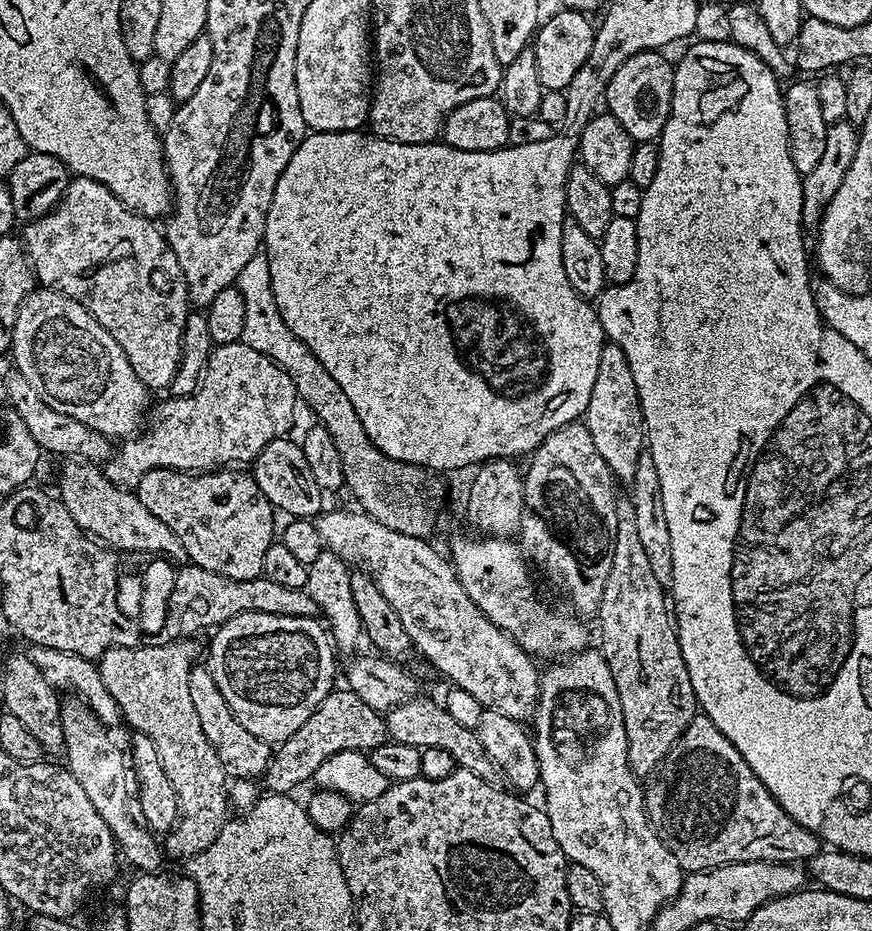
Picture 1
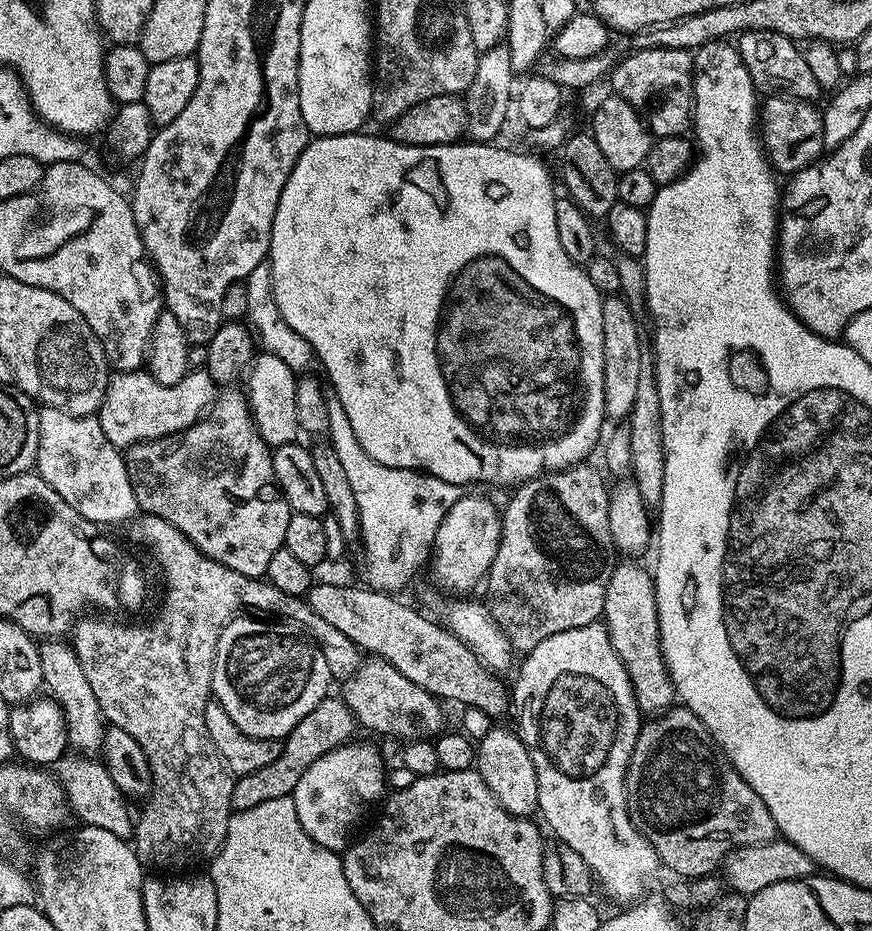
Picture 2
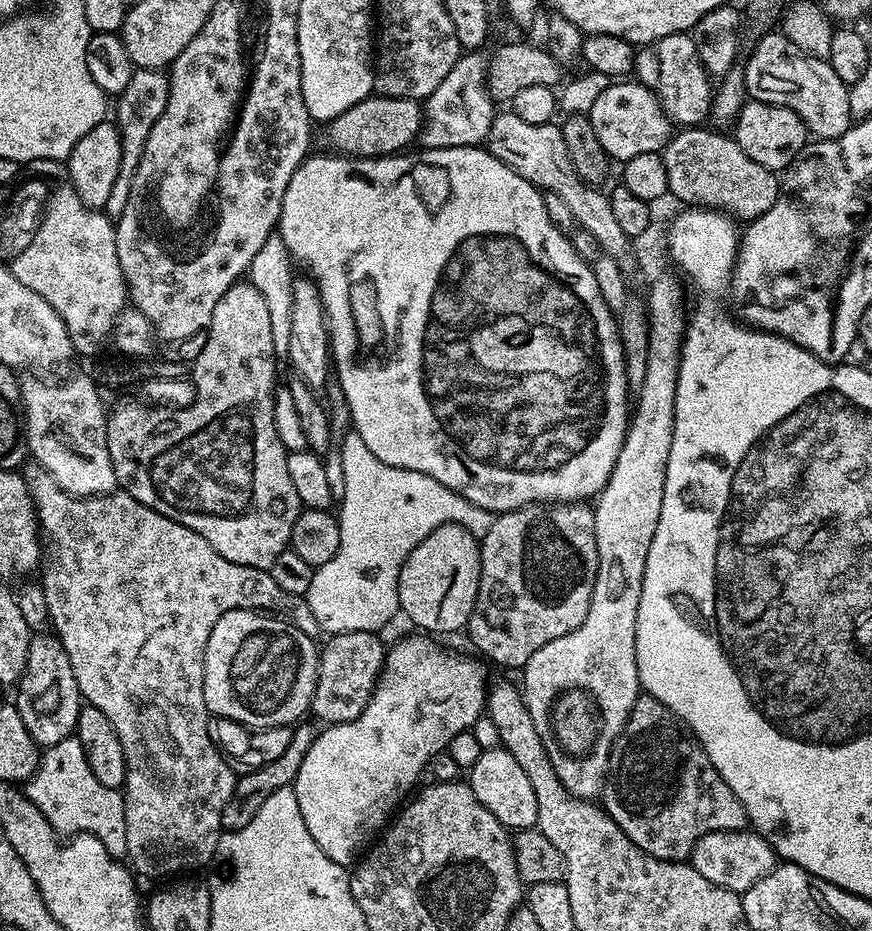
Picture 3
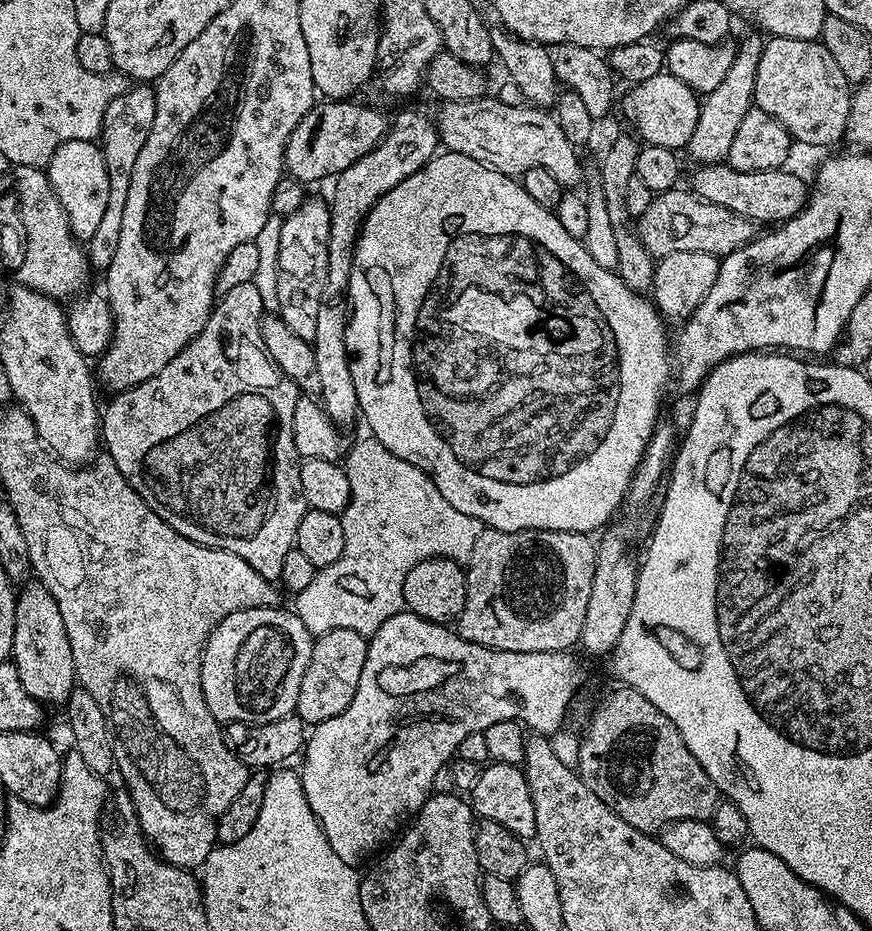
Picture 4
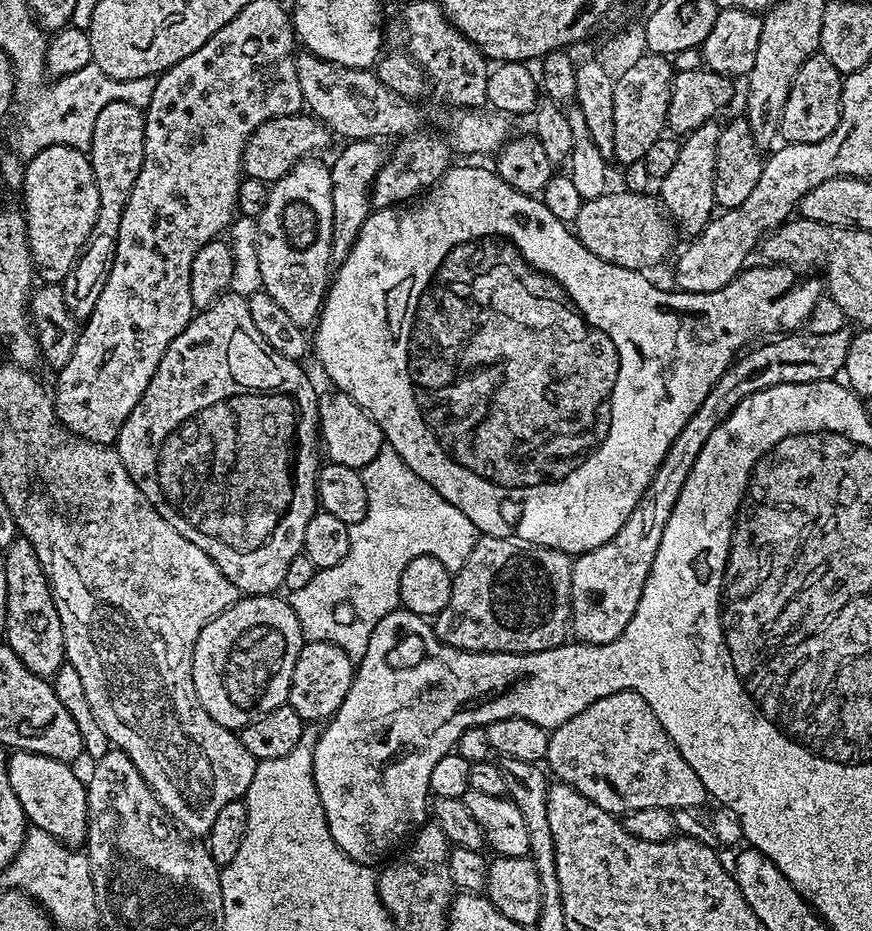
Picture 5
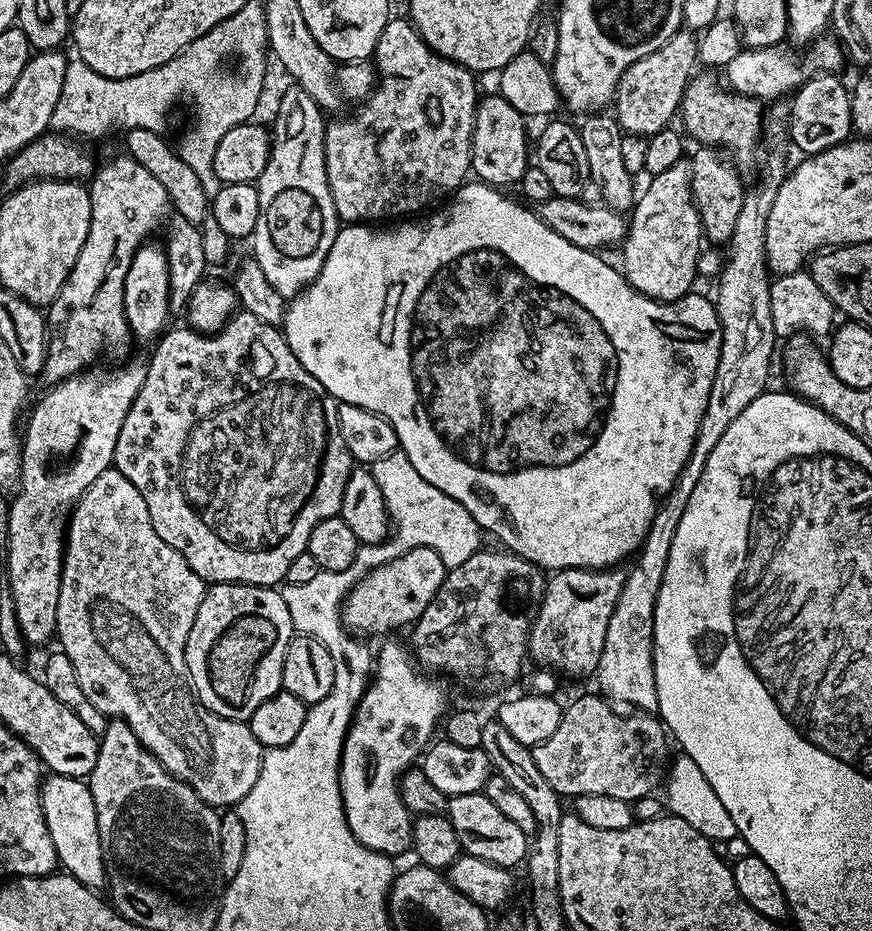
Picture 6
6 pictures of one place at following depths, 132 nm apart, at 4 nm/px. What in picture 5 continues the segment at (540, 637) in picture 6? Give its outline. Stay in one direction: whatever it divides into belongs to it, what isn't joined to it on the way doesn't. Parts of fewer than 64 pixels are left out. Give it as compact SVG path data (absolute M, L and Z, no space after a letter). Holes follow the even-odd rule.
M836 328L833 332L786 332L749 347L733 360L710 394L706 394L702 406L690 414L690 422L682 426L678 438L670 442L666 458L662 458L654 478L650 478L650 486L646 486L642 498L638 498L638 506L630 510L630 518L622 522L622 530L618 530L610 542L589 552L581 552L573 559L570 632L579 643L614 642L614 638L630 626L630 618L634 618L634 610L638 610L650 566L654 566L654 554L658 554L658 545L662 543L662 530L666 530L666 522L670 522L674 502L678 502L678 494L682 494L682 486L686 486L686 478L690 478L690 470L694 470L694 462L698 462L698 454L702 454L706 438L710 438L710 434L718 430L718 426L722 426L722 422L726 422L726 418L730 418L733 410L750 398L750 394L770 390L779 384L837 379L843 373L846 350L850 350L854 335L853 329L848 328Z

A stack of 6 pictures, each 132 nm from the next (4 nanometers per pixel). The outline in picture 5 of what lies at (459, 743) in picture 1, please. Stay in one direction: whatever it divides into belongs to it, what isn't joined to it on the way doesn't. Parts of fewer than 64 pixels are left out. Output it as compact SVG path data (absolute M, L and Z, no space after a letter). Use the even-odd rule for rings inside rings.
M308 640L294 662L294 678L290 678L288 703L306 722L327 722L342 706L352 685L354 661L328 640Z

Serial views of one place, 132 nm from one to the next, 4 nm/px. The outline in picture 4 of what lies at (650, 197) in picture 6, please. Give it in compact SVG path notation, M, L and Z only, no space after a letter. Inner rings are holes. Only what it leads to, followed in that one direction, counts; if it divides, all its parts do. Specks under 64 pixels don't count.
M756 30L738 40L734 66L730 66L726 78L722 78L722 82L718 82L718 86L714 86L714 90L703 97L698 126L694 126L694 134L690 134L686 149L687 155L692 155L697 165L723 164L727 161L734 134L738 134L742 118L746 118L749 108L754 104L754 82L758 78L758 58L762 58L764 42L765 37Z

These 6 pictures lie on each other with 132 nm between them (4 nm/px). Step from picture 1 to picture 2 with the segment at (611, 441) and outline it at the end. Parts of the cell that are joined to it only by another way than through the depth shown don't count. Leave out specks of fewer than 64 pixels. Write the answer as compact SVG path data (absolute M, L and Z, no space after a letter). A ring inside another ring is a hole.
M608 294L602 299L602 394L604 415L609 421L627 421L634 406L638 390L638 377L642 371L642 350L640 334L636 326L637 313L621 295Z

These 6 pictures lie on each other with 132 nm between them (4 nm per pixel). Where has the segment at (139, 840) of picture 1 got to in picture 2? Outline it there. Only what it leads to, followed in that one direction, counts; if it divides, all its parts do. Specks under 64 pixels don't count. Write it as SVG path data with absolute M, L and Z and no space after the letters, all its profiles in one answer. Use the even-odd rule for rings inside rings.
M48 638L39 645L39 650L44 688L66 718L69 745L80 754L99 753L104 746L106 721L104 715L100 713L98 698L94 698L94 690L90 690L90 682L82 671L82 662L78 662L71 643L60 638Z

